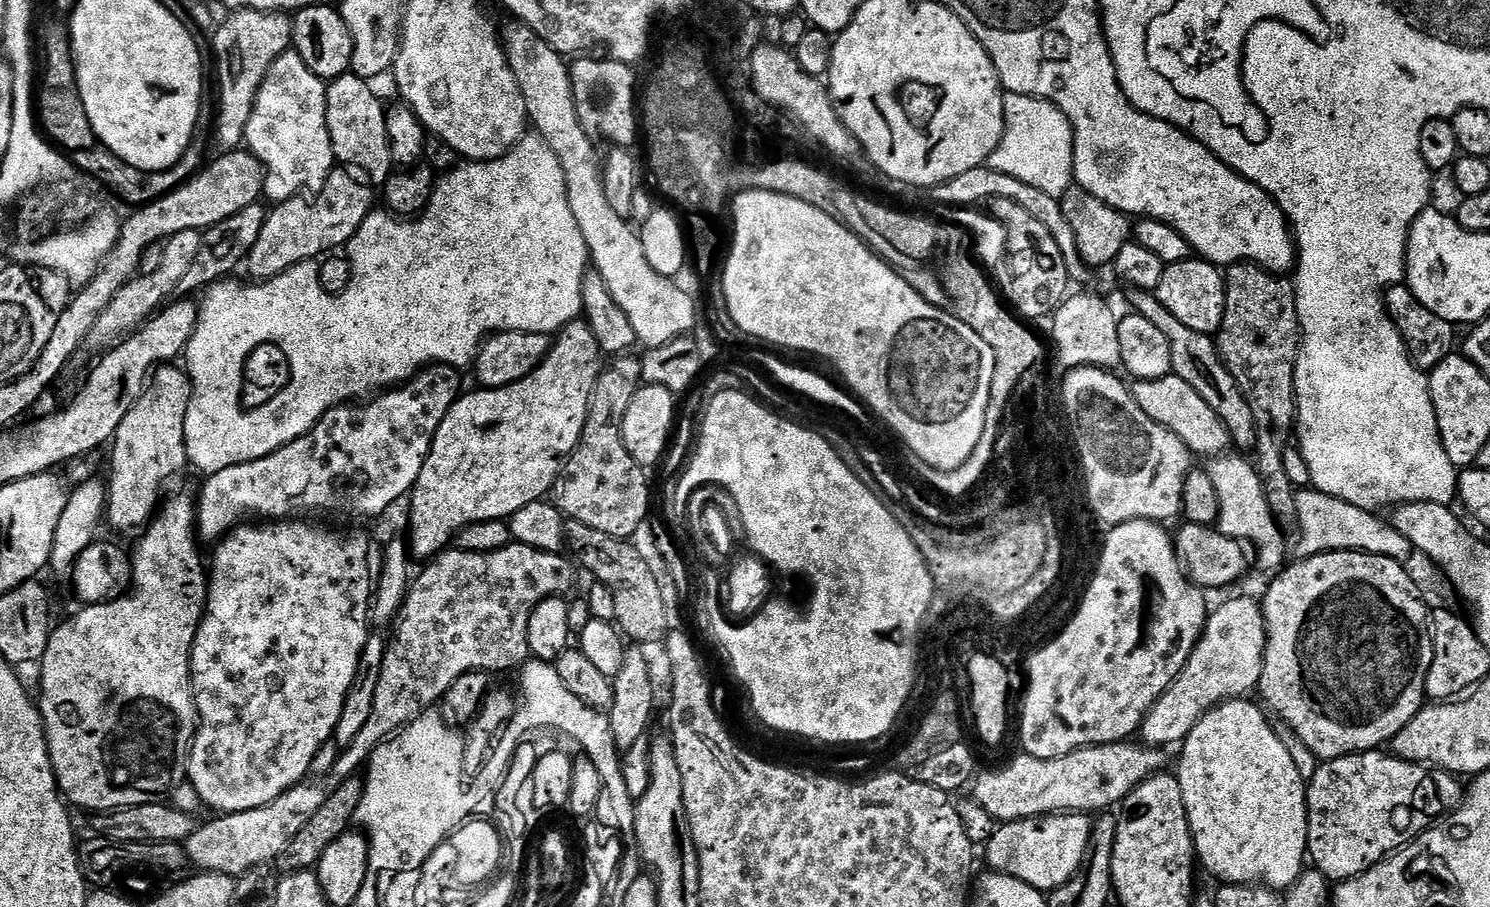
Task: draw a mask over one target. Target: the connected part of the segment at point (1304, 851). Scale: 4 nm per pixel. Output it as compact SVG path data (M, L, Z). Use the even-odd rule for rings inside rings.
M1247 699L1225 700L1223 704L1218 704L1210 709L1205 716L1190 730L1190 734L1184 739L1180 752L1180 769L1174 772L1180 782L1182 790L1182 802L1186 806L1188 815L1188 825L1192 831L1192 842L1194 845L1194 856L1200 864L1213 876L1220 880L1221 885L1225 884L1254 884L1273 890L1287 890L1300 873L1305 871L1306 857L1308 856L1308 793L1306 791L1306 780L1298 772L1294 761L1291 758L1286 746L1279 740L1275 727L1268 725L1263 714L1252 704L1247 704Z

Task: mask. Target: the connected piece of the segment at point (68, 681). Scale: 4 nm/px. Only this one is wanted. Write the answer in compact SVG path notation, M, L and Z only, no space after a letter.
M176 496L173 500L168 501L165 499L158 514L153 515L150 523L143 529L142 535L144 535L144 537L137 542L136 549L131 549L130 552L130 561L132 565L132 582L130 585L130 591L127 594L117 595L113 599L104 600L101 604L90 604L81 607L79 609L81 612L78 613L77 616L72 616L69 620L62 621L61 624L59 621L59 623L53 627L52 633L48 636L46 654L44 655L44 659L41 660L38 665L38 671L40 671L40 700L38 696L38 707L40 710L40 717L44 719L44 735L48 738L48 753L52 759L52 768L56 772L57 785L65 801L67 801L69 805L75 806L75 804L77 804L78 807L85 808L85 810L88 811L88 814L114 812L121 808L129 808L130 806L138 806L139 804L150 804L159 801L161 798L167 797L177 784L185 783L188 774L188 751L192 748L192 740L196 736L198 717L196 715L196 697L192 694L192 646L194 644L194 638L196 637L196 627L200 624L200 617L204 613L204 606L208 599L208 576L206 575L205 565L204 568L200 565L201 545L198 543L198 533L196 530L196 504L194 503L193 497L192 500L188 496Z

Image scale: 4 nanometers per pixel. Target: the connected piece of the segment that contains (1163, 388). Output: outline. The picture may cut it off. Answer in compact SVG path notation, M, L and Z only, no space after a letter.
M1169 374L1157 380L1136 380L1130 388L1134 402L1140 408L1142 414L1146 414L1149 420L1158 422L1166 430L1172 432L1177 441L1180 440L1192 452L1200 456L1223 457L1224 451L1233 447L1232 433L1220 416L1202 399L1202 394L1190 386L1190 382L1182 382L1174 374Z

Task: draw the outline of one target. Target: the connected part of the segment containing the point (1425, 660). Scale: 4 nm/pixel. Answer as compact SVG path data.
M1332 551L1318 553L1308 558L1294 560L1283 567L1270 584L1261 608L1264 624L1267 627L1267 648L1264 651L1263 672L1260 675L1258 693L1260 692L1267 706L1280 718L1286 726L1295 732L1302 744L1315 755L1319 761L1336 760L1339 757L1352 756L1354 753L1371 752L1391 743L1401 730L1418 714L1426 703L1424 694L1424 675L1428 673L1432 659L1432 644L1428 635L1430 620L1429 605L1424 605L1408 568L1393 558L1375 556L1362 551Z

